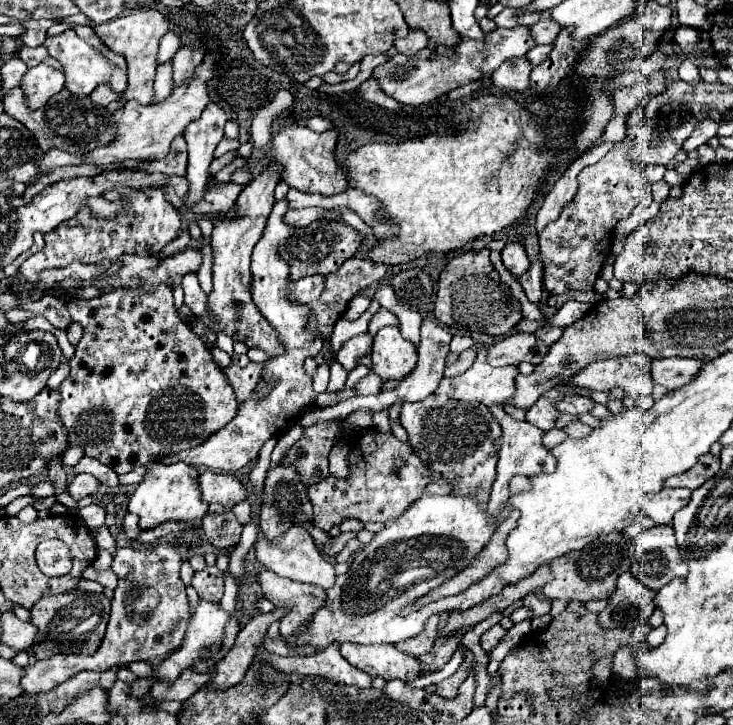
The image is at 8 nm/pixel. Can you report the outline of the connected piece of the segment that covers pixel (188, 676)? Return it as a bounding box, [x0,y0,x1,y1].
[151,668,211,702]

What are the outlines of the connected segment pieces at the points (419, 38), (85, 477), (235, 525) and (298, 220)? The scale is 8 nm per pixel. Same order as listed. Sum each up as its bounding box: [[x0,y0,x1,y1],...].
[[394,30,429,54],[67,474,99,500],[201,510,243,548],[283,208,323,226]]

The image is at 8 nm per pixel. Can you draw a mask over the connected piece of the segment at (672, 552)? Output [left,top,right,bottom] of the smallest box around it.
[631,526,685,592]

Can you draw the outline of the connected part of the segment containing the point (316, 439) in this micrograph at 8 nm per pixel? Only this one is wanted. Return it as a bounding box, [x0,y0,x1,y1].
[283,424,337,486]

